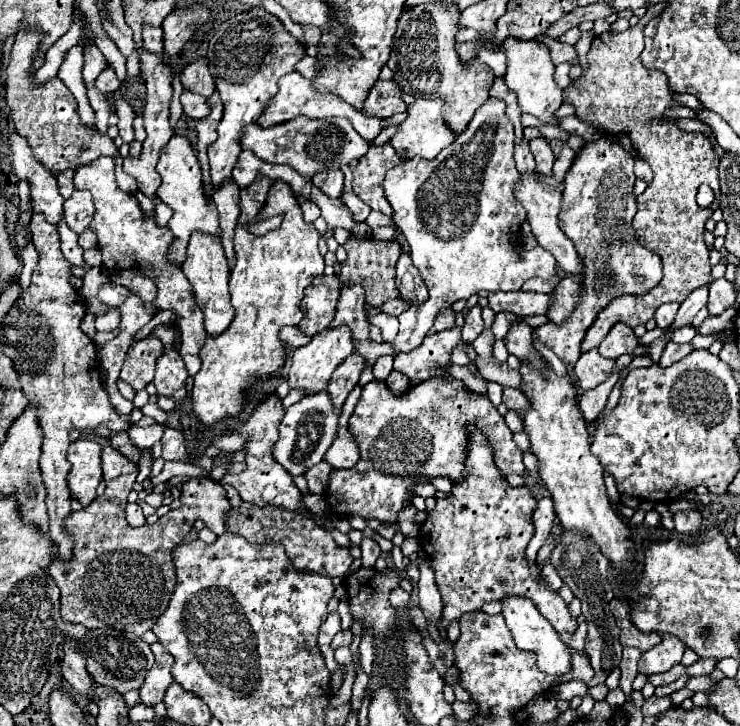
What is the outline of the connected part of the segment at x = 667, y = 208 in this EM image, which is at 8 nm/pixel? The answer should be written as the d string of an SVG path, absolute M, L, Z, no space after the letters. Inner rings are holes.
M668 1L654 3L648 7L648 13L638 21L638 25L628 27L622 33L608 31L594 37L588 51L586 71L578 79L572 79L564 89L564 101L574 105L576 117L580 121L590 123L604 133L618 135L622 149L628 155L642 157L650 163L654 179L646 191L636 197L638 211L634 215L632 227L636 229L636 241L640 241L640 245L644 245L648 251L660 255L664 267L664 277L654 289L644 295L620 295L596 315L596 321L590 325L582 341L582 351L598 347L614 323L622 321L630 327L644 325L654 317L662 303L682 303L688 293L712 281L708 261L710 251L704 243L704 223L714 213L714 209L720 207L720 157L716 155L708 135L698 131L684 133L678 127L678 117L666 115L668 109L680 105L674 101L676 93L668 89L668 79L664 73L648 73L640 63L640 53L644 49L644 27L666 7ZM702 183L708 183L714 189L714 203L706 209L696 203L696 193Z

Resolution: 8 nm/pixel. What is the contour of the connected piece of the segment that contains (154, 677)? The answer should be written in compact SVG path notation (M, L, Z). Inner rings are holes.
M160 643L152 645L152 653L156 657L156 663L140 687L140 699L144 705L160 703L164 699L168 685L174 681L170 675L170 667L172 667L174 657L168 651L164 651L164 647Z

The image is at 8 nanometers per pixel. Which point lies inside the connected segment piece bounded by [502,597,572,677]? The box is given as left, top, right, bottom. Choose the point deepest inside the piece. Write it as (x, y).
(528, 626)

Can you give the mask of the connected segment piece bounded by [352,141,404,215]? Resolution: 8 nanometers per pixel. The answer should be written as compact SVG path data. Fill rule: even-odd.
M390 141L384 145L372 145L368 153L358 161L354 169L354 193L370 207L376 211L382 211L384 215L392 215L392 207L388 205L388 199L384 197L384 173L388 169L396 167L404 157L392 149Z

